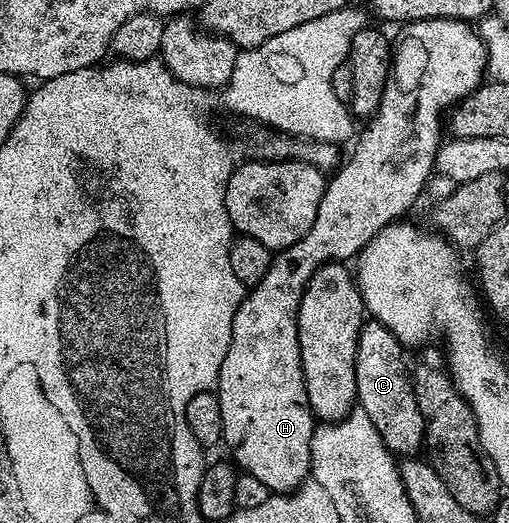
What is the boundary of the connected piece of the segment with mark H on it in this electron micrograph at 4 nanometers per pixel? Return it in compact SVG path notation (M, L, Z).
M423 19L407 24L401 31L404 32L400 40L394 43L392 67L388 71L382 101L375 115L365 122L368 124L360 140L359 135L355 140L357 143L352 156L349 159L347 156L325 182L314 225L310 225L307 235L294 241L294 245L279 248L273 254L270 269L266 269L256 286L245 294L244 300L238 305L238 313L234 313L230 349L226 353L226 361L222 361L214 388L222 405L222 443L228 446L232 454L231 462L243 474L258 477L269 493L296 490L309 478L312 469L310 441L318 423L308 404L296 328L302 293L310 277L314 277L323 263L355 260L382 228L397 222L403 216L400 214L410 210L416 198L425 194L428 181L434 174L436 154L440 151L440 127L442 131L446 109L455 107L486 79L488 48L471 22L462 19Z

